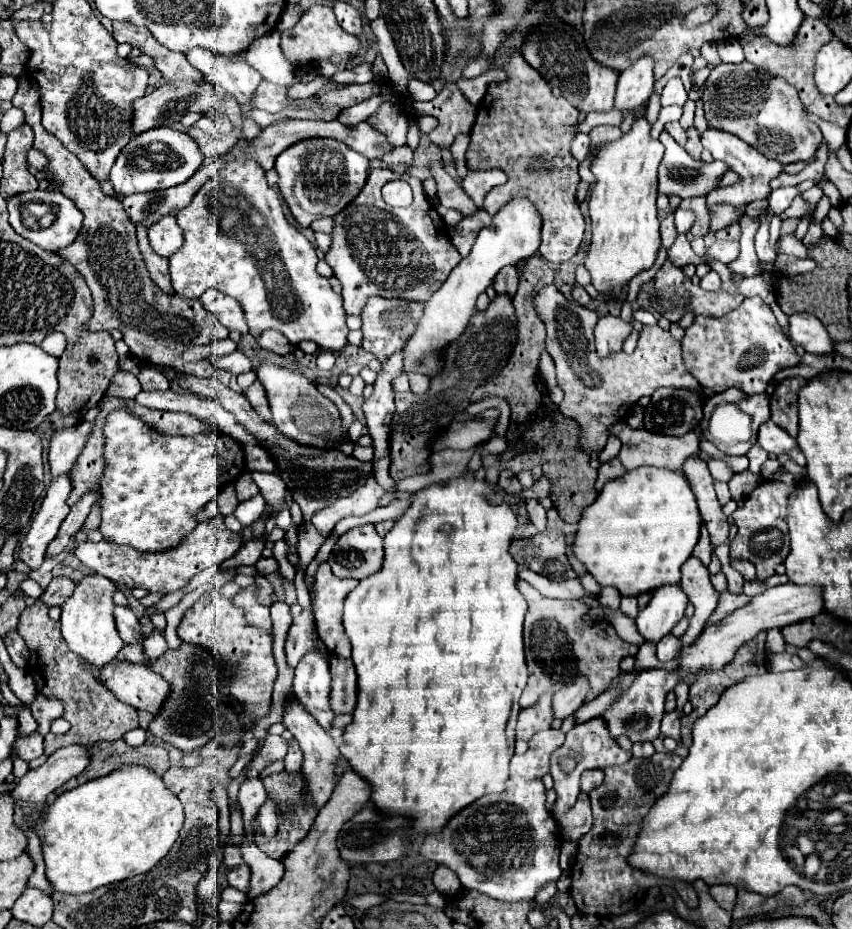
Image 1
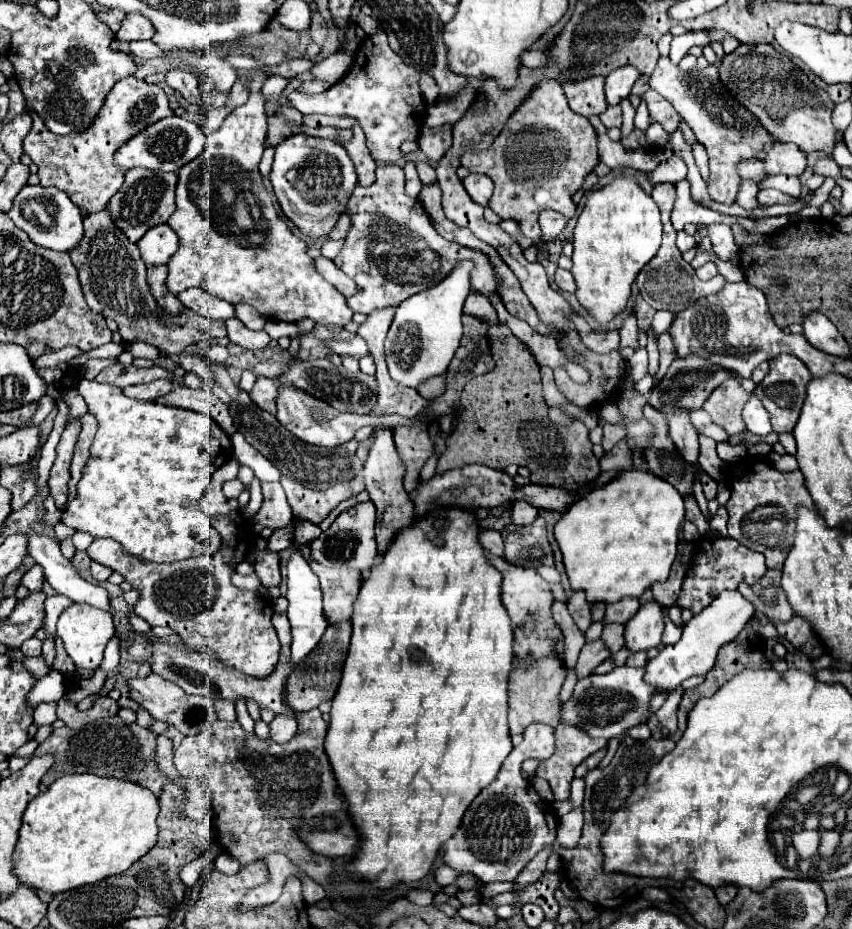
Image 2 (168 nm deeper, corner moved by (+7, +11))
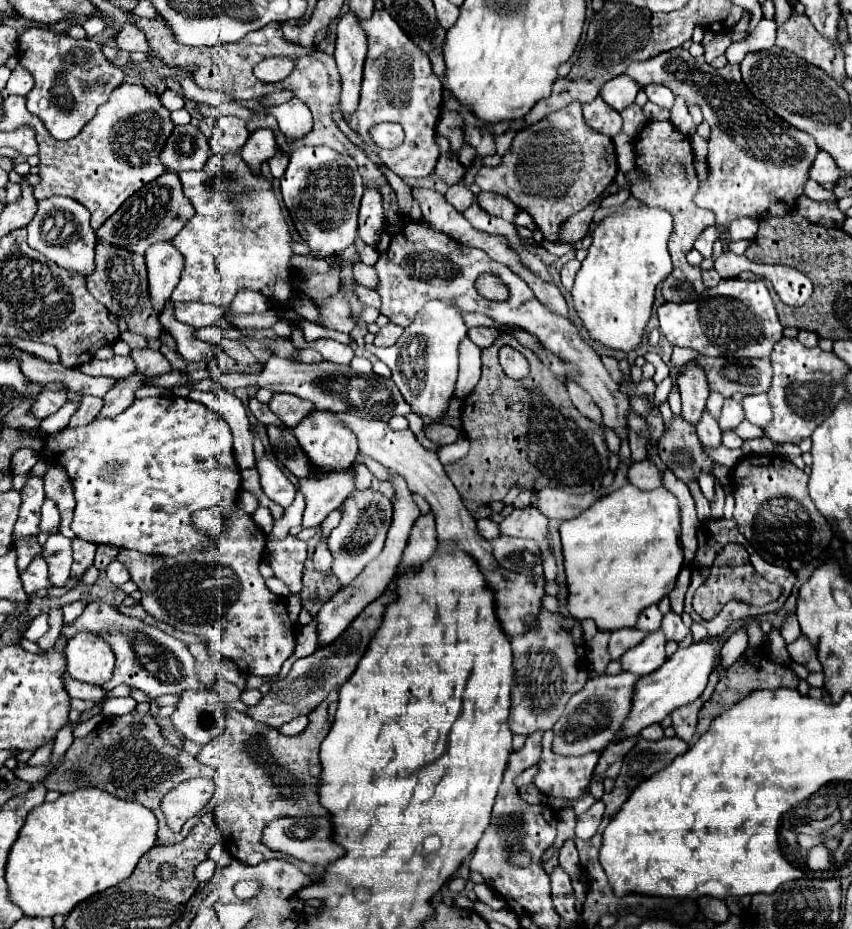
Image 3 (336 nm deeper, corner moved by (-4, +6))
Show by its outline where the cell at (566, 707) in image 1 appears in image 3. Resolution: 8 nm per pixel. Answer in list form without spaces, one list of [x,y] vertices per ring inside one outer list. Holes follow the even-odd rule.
[[[634,629],[612,631],[610,643],[608,643],[608,655],[612,657],[612,661],[616,661],[616,659],[620,659],[620,655],[624,655],[630,647],[634,647],[644,637],[646,637],[646,633],[640,633],[640,631],[634,631]]]

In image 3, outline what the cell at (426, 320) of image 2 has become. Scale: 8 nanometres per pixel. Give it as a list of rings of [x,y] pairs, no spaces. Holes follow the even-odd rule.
[[[434,299],[416,313],[414,321],[404,329],[396,345],[384,351],[374,347],[372,353],[392,369],[392,381],[398,385],[412,411],[436,421],[446,411],[454,393],[458,377],[458,347],[466,335],[468,327],[464,323],[464,311],[456,305]]]

